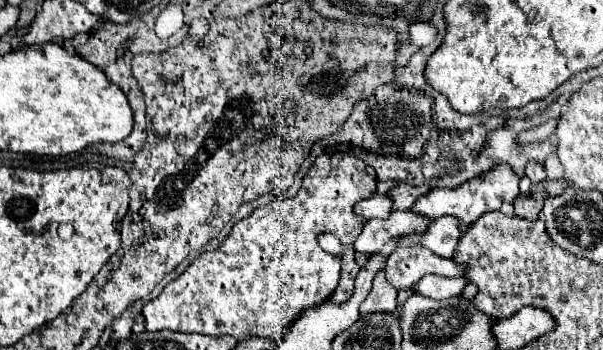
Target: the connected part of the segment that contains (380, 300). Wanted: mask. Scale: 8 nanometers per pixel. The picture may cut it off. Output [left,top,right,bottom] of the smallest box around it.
[360,273,396,315]

